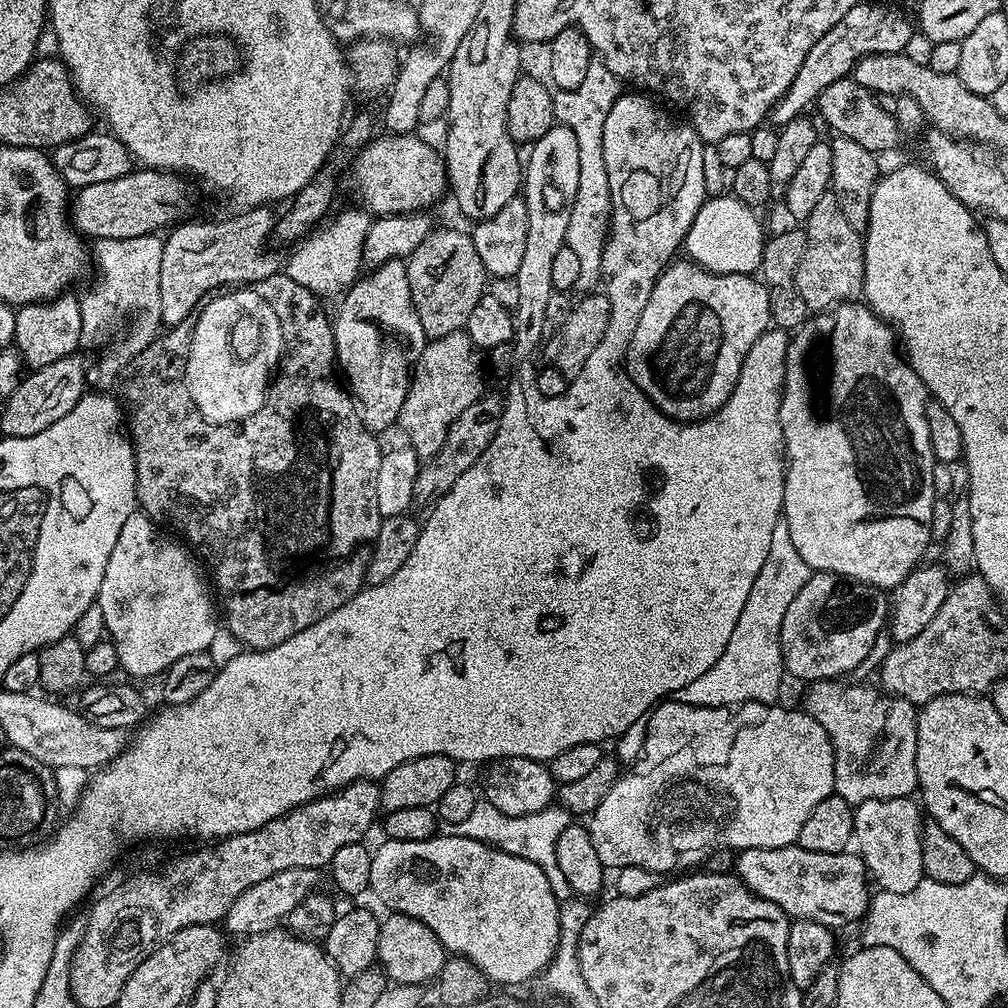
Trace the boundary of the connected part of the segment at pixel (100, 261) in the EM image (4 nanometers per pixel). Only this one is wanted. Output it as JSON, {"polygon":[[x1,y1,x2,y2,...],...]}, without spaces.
{"polygon":[[156,234,95,241,94,268,100,271,100,281,93,292,79,297,82,334,85,338,106,335,115,326,116,320,130,315,131,312,159,313,163,249,163,239]]}

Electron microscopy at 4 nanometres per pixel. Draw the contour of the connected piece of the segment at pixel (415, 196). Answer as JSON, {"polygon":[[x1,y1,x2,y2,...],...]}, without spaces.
{"polygon":[[383,134,384,136,377,135,375,138,368,141,367,144,359,151,355,153,356,161,352,164,352,184,354,187,356,187,356,192,358,195,360,195,359,203,363,205,365,209,373,217,377,216,400,216,403,212,423,212,425,210,431,209,431,204,436,204,439,202,440,199,443,198,443,196,446,196,446,193,449,191,450,183,448,180,448,170,446,167,446,161,441,155,439,151,436,152,434,149,431,148,430,145,427,144,426,141,423,140,422,137,420,137,420,134]]}

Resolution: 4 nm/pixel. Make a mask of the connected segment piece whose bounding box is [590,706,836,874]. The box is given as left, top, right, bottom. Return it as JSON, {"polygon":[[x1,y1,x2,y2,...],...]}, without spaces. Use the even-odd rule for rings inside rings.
{"polygon":[[769,707,765,711,768,713,760,721,757,719,753,722,747,734,741,736,741,742,736,743,733,752,726,756,723,764,718,768,690,774,688,763,682,758,674,758,668,760,668,764,660,764,660,768,656,768,656,772,648,772,648,776,636,776,636,780,628,780,624,775,621,775,610,790,610,794,606,794,606,798,602,798,602,806,598,806,590,816,590,821,592,820,590,831,594,842,594,850,598,850,598,858,603,862,605,869,646,868,651,872,663,874,663,872,674,868,684,868,687,864,696,864,699,860,706,859,711,852,718,851,719,848,736,848,735,850,785,848,791,844,796,844,798,830,802,830,806,818,810,818,810,813,814,811,814,806,818,806,818,802,822,802,822,798,835,793,833,746,826,730,822,730,822,726,813,716,808,715,803,710,795,712,792,708,784,709,780,707],[675,816,680,820,686,819,687,816,692,820,698,819,699,816,728,816,728,824,656,824,656,820,672,820]]}

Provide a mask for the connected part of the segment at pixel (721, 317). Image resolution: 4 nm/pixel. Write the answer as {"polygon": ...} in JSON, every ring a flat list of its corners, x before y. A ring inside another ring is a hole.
{"polygon":[[673,262,656,278,650,302,638,318,638,330,626,353,628,377,644,391,663,416,681,422,707,420,730,398,742,370,744,355,755,348,758,338,772,324,770,298,755,275,708,272,691,262]]}

